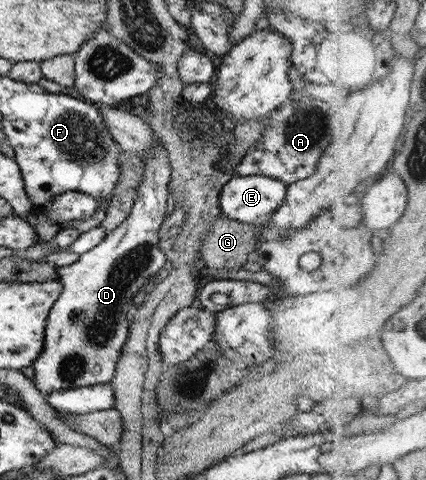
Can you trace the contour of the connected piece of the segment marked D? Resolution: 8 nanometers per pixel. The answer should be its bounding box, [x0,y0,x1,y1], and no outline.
[30,143,170,395]

